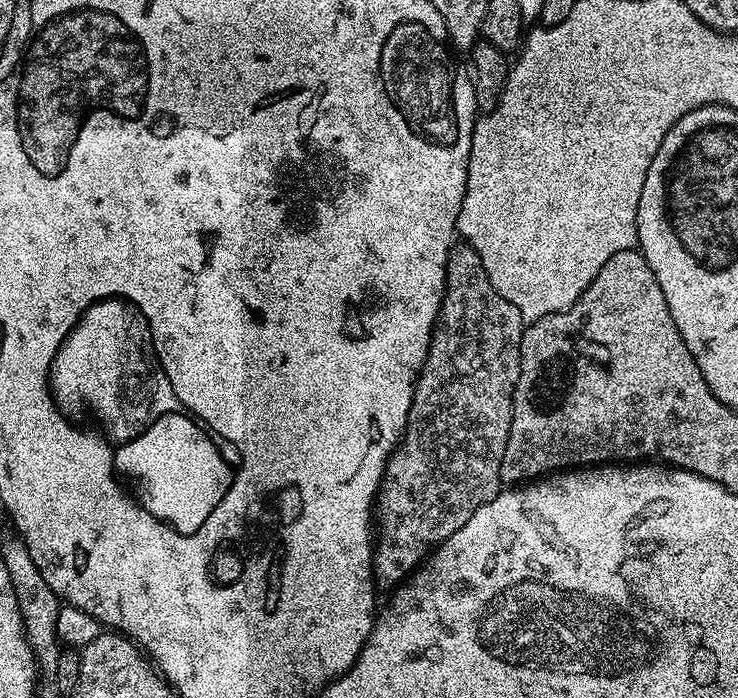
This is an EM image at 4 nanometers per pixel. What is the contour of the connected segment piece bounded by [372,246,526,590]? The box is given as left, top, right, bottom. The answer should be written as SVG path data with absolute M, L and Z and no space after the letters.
M467 246L453 247L448 254L448 265L446 266L446 286L444 287L444 301L440 307L440 313L436 319L436 327L432 329L432 341L428 347L428 361L421 368L416 378L416 386L412 389L412 405L408 415L408 425L404 427L404 435L400 437L396 451L389 458L384 467L384 480L380 484L380 491L376 493L374 505L374 520L378 525L378 535L374 540L374 551L372 554L372 575L377 585L395 589L404 583L409 576L413 575L423 565L424 561L458 530L458 526L466 526L470 522L474 510L486 506L502 490L500 482L500 467L502 466L502 454L506 450L506 438L510 434L510 422L512 421L512 403L514 402L514 390L518 386L518 374L520 373L520 343L526 322L518 310L518 306L510 306L498 290L486 278L486 270L482 266L482 258L472 248Z

